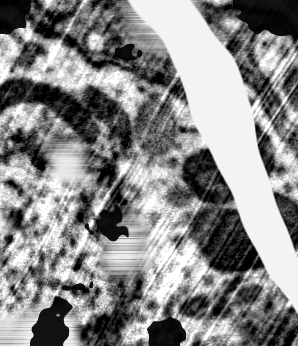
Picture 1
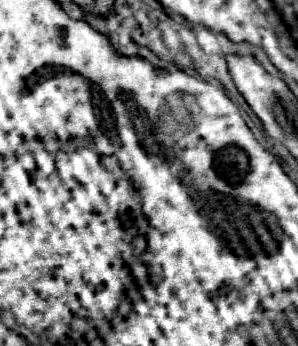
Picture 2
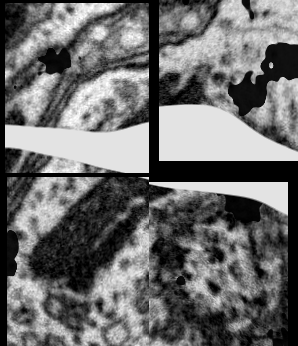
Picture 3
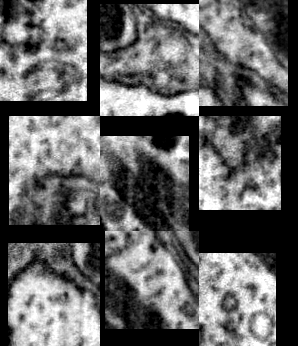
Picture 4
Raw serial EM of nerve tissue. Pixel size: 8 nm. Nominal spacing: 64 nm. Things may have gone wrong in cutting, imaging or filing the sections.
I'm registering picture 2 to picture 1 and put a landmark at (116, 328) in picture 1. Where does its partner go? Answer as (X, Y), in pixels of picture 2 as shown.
(133, 318)

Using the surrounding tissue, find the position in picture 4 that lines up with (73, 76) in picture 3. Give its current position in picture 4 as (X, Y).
(221, 79)

